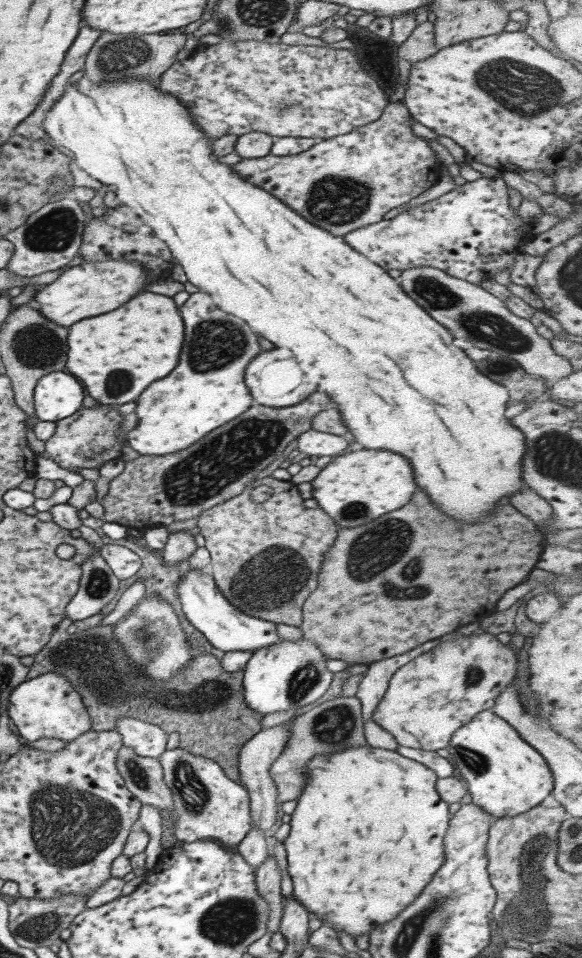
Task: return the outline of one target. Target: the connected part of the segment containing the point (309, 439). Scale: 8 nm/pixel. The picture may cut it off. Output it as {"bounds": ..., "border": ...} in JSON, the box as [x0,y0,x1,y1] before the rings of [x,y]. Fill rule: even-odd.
{"bounds":[295,428,349,456],"border":[[[310,428],[295,438],[296,449],[306,456],[337,456],[349,443],[348,437],[317,432]]]}

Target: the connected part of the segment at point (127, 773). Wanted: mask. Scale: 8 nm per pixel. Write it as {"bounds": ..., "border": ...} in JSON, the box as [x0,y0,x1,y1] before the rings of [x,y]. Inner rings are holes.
{"bounds":[116,745,176,832],"border":[[[123,745],[116,756],[117,772],[123,778],[125,788],[141,803],[154,806],[158,811],[163,808],[173,816],[172,832],[176,827],[176,814],[172,810],[170,790],[162,779],[162,769],[156,758],[139,756],[131,748]]]}

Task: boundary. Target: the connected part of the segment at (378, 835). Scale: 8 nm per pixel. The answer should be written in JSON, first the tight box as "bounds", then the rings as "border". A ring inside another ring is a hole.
{"bounds":[282,745,448,938],"border":[[[370,745],[350,746],[345,750],[337,750],[331,754],[318,754],[305,765],[306,781],[301,794],[296,798],[297,805],[290,815],[290,829],[282,840],[285,849],[287,872],[292,882],[292,896],[308,910],[310,916],[321,920],[322,924],[333,930],[341,930],[353,938],[360,934],[368,934],[373,926],[393,920],[401,910],[407,908],[409,902],[417,898],[417,894],[431,880],[433,872],[439,870],[445,854],[443,854],[443,836],[446,833],[448,819],[447,804],[443,802],[435,790],[436,776],[429,768],[405,758],[395,751],[373,748]]]}

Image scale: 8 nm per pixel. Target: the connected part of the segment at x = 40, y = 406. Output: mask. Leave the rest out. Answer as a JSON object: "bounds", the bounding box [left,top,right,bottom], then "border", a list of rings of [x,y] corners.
{"bounds":[32,372,83,422],"border":[[[48,372],[35,383],[32,401],[39,421],[57,422],[67,418],[82,406],[83,388],[72,374]]]}

